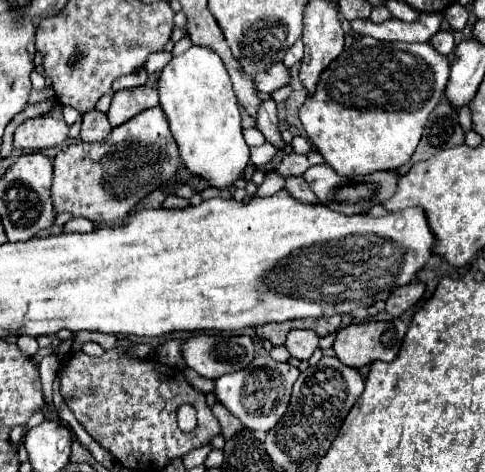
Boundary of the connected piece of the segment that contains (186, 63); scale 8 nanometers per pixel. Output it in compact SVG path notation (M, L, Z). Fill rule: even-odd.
M193 45L163 67L159 75L161 109L177 141L183 165L209 181L211 187L231 189L249 163L249 145L241 135L241 115L231 79L219 55L209 47Z

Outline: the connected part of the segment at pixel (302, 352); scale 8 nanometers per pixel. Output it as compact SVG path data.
M291 329L287 333L285 347L291 357L299 361L307 361L313 355L313 351L319 347L319 337L315 335L315 331L309 329Z

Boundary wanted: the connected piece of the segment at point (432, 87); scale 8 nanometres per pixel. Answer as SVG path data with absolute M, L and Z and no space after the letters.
M359 37L321 73L315 93L311 93L299 109L299 119L309 141L337 175L349 177L399 169L413 155L429 111L433 111L433 107L443 99L447 79L449 61L445 55L435 51L429 41L391 43L373 37Z

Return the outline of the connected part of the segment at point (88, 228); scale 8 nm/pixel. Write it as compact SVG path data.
M71 219L69 223L63 225L63 233L91 233L95 229L93 223L87 219Z

